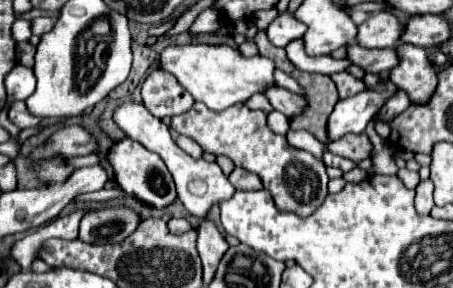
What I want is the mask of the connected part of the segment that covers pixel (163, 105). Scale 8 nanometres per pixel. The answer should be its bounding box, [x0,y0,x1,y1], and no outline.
[141,71,195,119]

